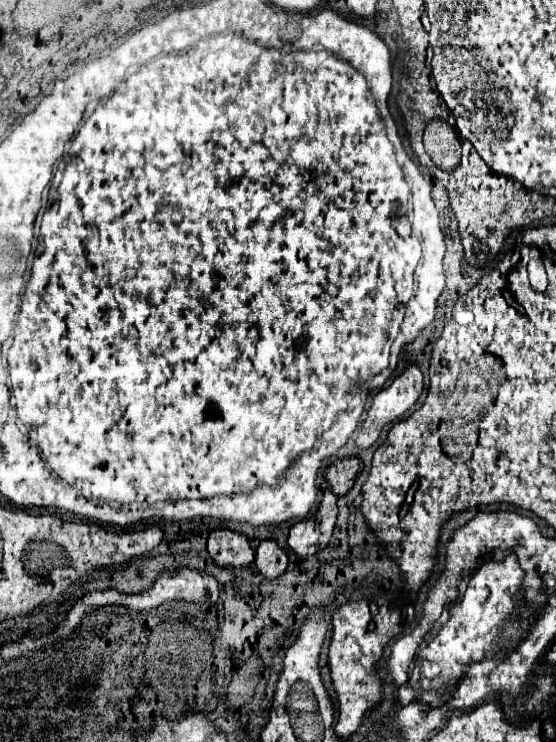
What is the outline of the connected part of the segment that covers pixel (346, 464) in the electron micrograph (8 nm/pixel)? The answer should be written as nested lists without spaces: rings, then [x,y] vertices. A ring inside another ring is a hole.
[[[351,457],[351,459],[343,459],[333,463],[327,471],[325,471],[325,479],[331,485],[331,489],[339,489],[339,491],[349,491],[355,483],[357,473],[361,471],[361,461]]]

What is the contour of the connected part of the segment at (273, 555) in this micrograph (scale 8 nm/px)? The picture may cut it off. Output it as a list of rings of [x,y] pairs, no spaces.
[[[261,541],[255,551],[255,565],[265,579],[277,579],[287,569],[287,553],[275,541]]]

